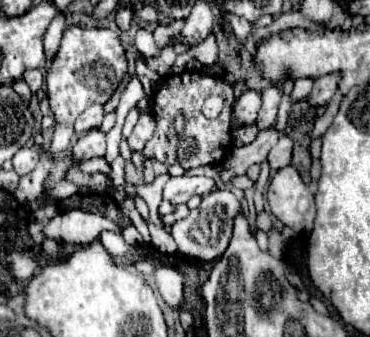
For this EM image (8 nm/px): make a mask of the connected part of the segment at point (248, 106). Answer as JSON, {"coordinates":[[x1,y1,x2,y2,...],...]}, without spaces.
{"coordinates":[[247,89,241,95,241,99,237,101,237,109,235,109,237,123,241,123,241,125,253,123,257,119,259,107,261,107,261,93,259,91,253,91,253,89]]}

